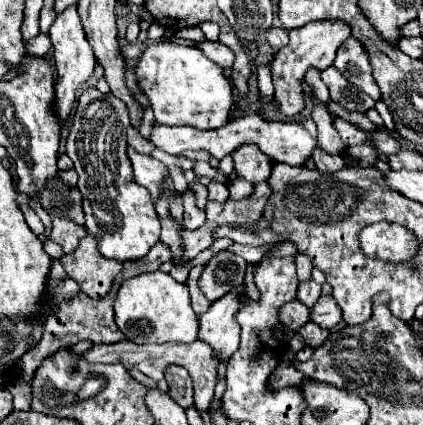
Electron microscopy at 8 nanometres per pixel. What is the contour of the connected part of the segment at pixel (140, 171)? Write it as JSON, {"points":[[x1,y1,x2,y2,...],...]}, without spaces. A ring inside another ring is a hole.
{"points":[[128,146,128,158,132,162,132,170,134,170,134,182,144,186,152,198,158,198,160,194,160,184,164,182,164,186,168,190,174,190,172,186,172,180,168,176,168,168,154,160,152,156,146,156,146,154,140,154,136,152,132,146]]}

